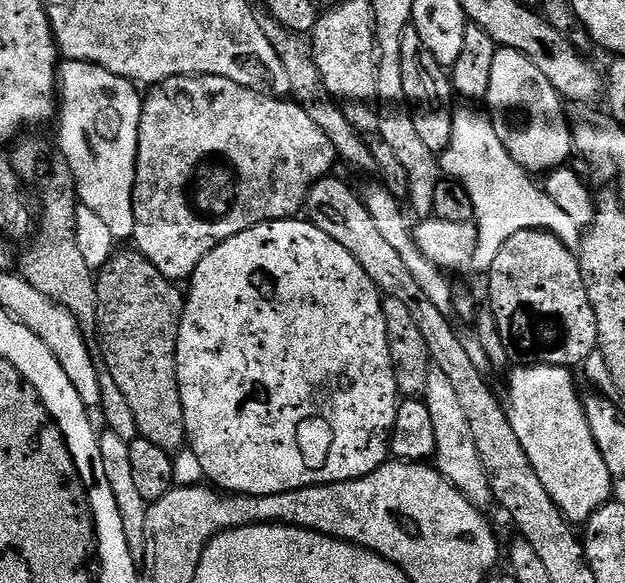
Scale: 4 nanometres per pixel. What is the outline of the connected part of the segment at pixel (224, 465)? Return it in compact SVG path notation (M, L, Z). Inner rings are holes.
M308 219L268 221L262 225L251 227L223 243L219 243L219 247L211 250L199 263L199 267L195 267L187 288L189 288L189 293L187 289L187 296L184 298L185 310L181 316L179 343L177 344L177 382L179 383L179 395L183 403L187 447L195 455L195 459L199 459L202 478L210 486L227 493L240 493L243 497L266 497L267 495L279 495L287 491L311 487L312 485L330 485L336 481L354 481L360 477L371 475L371 471L375 471L379 466L390 460L389 436L395 423L399 394L395 383L395 371L391 363L391 351L387 343L387 323L383 319L383 307L381 306L383 294L380 289L375 287L375 283L371 283L367 271L363 271L363 267L359 267L359 263L355 263L355 255L351 255L351 251L347 251L341 244L335 243L335 239L331 239L331 235L319 231L319 227L312 225Z

